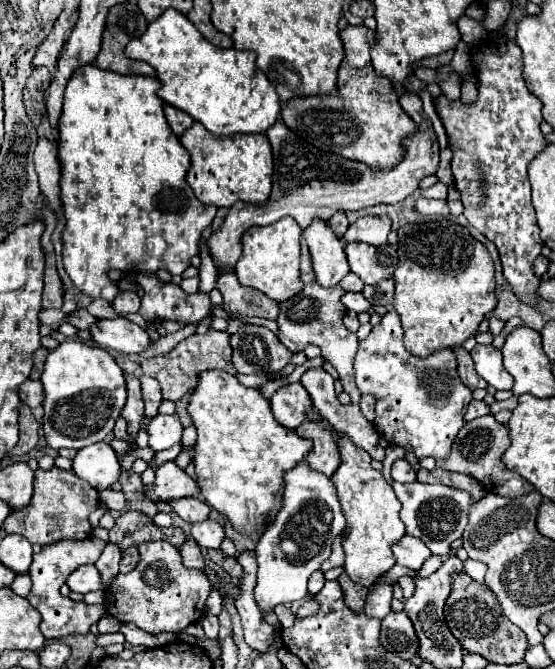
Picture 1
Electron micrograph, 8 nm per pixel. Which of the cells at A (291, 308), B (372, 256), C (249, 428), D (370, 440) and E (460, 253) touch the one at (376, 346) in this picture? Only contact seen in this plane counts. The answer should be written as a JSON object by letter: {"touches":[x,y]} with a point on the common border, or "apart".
{"A":{"touches":[353,370]},"B":"apart","C":"apart","D":{"touches":[375,430]},"E":{"touches":[404,345]}}

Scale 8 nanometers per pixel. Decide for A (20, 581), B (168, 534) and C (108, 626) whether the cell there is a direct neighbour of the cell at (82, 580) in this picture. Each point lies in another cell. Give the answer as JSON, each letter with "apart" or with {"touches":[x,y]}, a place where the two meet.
{"A":"apart","B":"apart","C":"apart"}

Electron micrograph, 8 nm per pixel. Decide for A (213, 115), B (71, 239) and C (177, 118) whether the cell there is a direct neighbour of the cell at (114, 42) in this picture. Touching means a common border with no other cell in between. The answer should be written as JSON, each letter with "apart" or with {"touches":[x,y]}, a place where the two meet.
{"A":{"touches":[138,59]},"B":{"touches":[123,74]},"C":"apart"}

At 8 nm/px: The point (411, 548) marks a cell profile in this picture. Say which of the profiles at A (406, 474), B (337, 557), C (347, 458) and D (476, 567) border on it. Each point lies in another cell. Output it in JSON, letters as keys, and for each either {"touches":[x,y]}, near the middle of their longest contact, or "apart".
{"A":"apart","B":"apart","C":{"touches":[394,544]},"D":"apart"}

